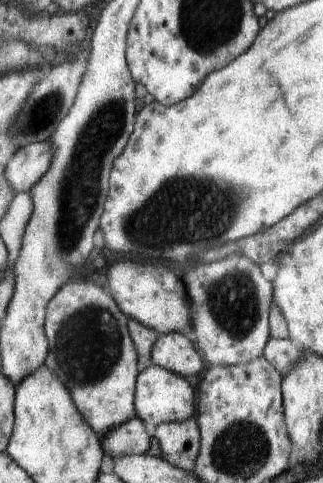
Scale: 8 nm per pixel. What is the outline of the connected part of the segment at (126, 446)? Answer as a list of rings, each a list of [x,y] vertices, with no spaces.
[[[134,416],[116,426],[101,443],[112,459],[118,456],[136,456],[147,454],[150,448],[150,435],[142,420]]]

